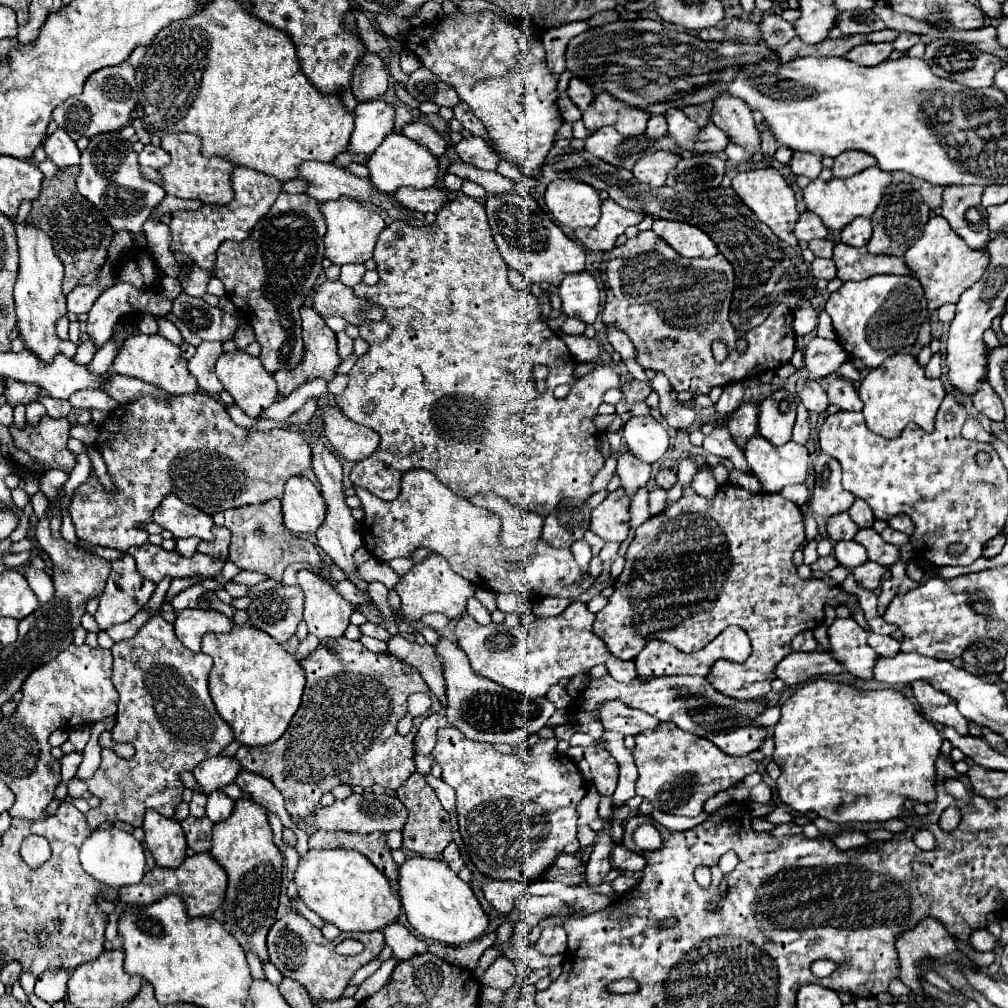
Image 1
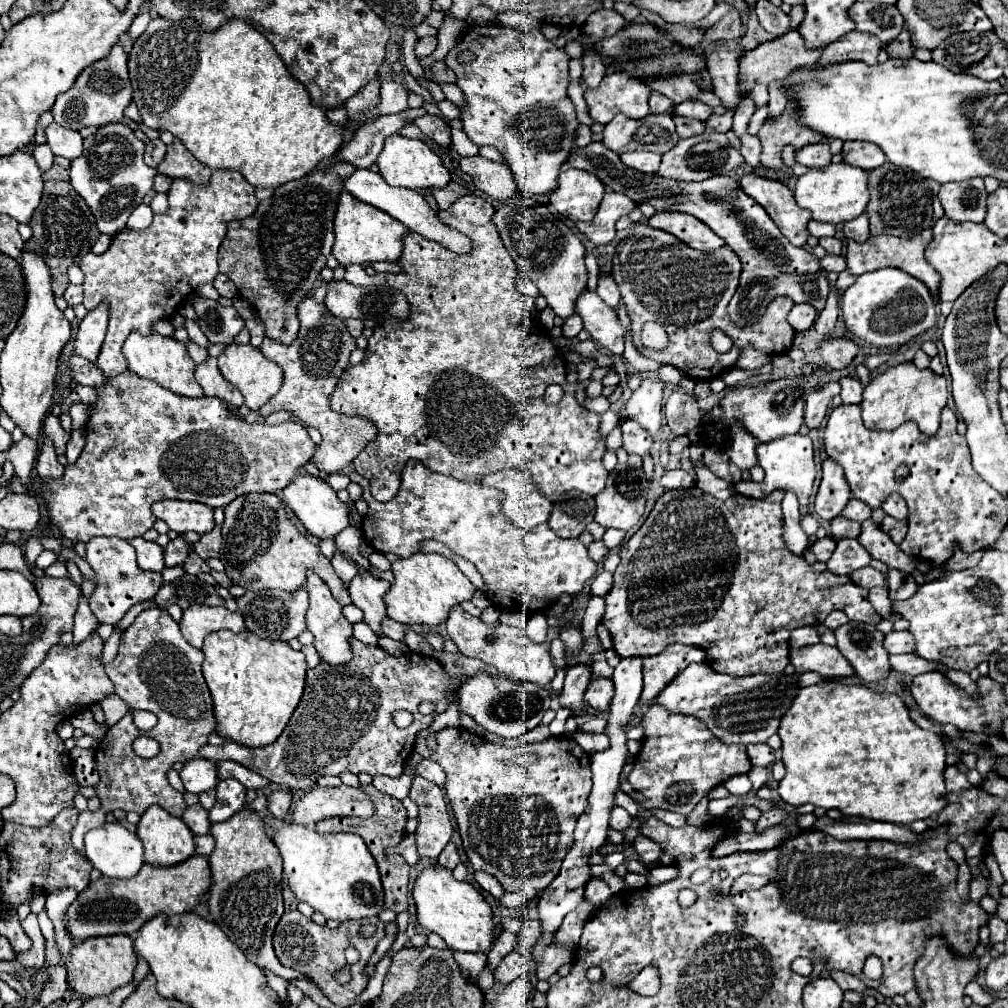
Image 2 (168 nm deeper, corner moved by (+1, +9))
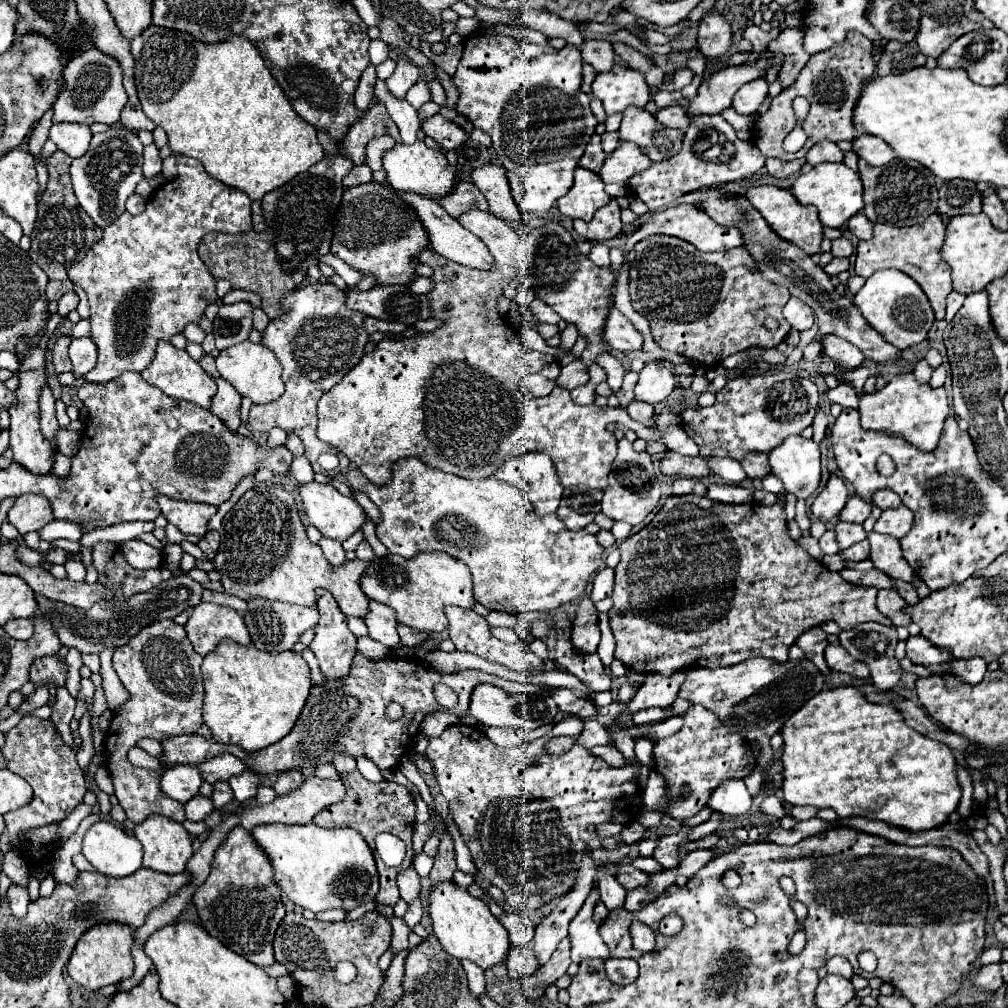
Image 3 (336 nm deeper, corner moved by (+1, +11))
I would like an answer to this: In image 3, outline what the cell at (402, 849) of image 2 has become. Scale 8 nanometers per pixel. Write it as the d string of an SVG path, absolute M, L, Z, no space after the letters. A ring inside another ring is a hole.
M424 852L418 854L414 860L414 868L416 868L416 872L420 872L420 876L428 876L432 870L432 858L426 856Z

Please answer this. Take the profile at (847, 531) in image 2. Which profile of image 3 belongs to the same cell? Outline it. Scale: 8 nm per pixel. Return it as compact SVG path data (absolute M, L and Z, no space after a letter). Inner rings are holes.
M838 522L836 524L836 536L838 536L838 546L840 550L850 548L856 542L862 542L866 538L866 532L862 524L848 524L848 522Z

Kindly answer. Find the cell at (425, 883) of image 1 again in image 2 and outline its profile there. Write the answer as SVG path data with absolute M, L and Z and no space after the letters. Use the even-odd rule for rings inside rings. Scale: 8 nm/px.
M428 864L418 874L412 898L416 904L416 918L418 924L444 938L448 948L460 950L460 952L488 952L492 948L492 908L482 898L482 894L468 882L460 882L452 876L452 870L440 866L440 864Z

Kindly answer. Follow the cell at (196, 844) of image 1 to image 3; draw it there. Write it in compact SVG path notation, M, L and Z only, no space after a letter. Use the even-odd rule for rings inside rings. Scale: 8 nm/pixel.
M196 794L192 800L188 800L188 802L184 804L184 808L186 808L186 818L192 820L192 822L204 820L204 818L214 810L212 800L206 798L206 796L202 796L202 794Z

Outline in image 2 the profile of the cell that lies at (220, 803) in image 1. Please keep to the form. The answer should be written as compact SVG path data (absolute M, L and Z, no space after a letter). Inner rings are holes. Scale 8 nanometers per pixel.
M220 780L216 786L216 804L210 810L210 822L228 820L244 806L246 788L238 780Z

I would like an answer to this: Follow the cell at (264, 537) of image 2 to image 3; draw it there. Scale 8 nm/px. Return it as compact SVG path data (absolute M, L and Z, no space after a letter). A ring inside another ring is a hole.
M258 484L256 488L248 490L238 500L238 504L224 516L220 536L222 536L222 542L220 542L220 550L214 558L214 568L220 572L220 582L222 582L224 594L238 596L246 602L254 600L254 598L264 598L264 600L280 600L280 602L312 608L314 590L326 588L336 598L340 610L346 616L364 618L368 614L368 598L364 596L364 592L360 592L360 584L358 584L358 578L362 576L368 562L352 560L352 562L344 562L342 566L332 566L324 558L324 552L320 550L320 546L312 544L308 540L304 524L298 514L296 498L294 498L294 494L286 492L284 488L270 486L270 484Z

